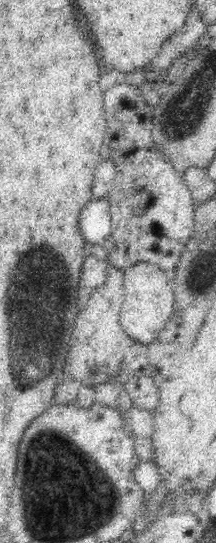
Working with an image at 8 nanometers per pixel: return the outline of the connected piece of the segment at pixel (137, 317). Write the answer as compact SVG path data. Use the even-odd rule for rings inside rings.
M137 262L123 273L124 299L120 322L133 340L145 345L151 343L165 329L174 308L171 275L149 262Z

